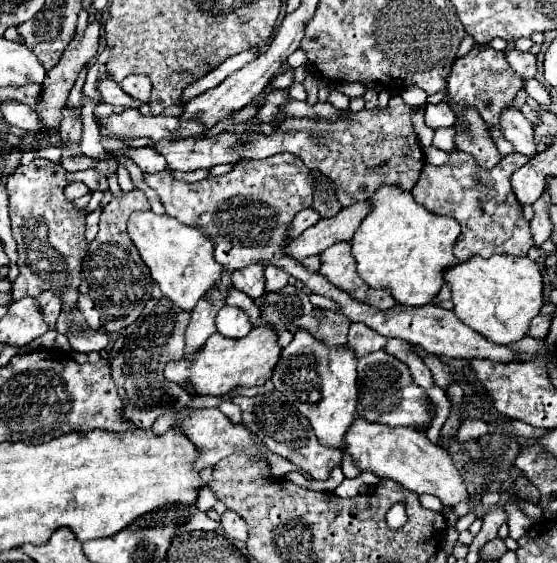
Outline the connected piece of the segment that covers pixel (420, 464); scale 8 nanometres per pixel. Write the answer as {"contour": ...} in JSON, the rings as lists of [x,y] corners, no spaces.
{"contour":[[[358,416],[348,428],[348,434],[344,434],[344,440],[346,452],[352,456],[354,464],[362,472],[372,472],[380,478],[390,478],[418,494],[424,492],[434,494],[442,500],[444,506],[456,506],[458,502],[468,498],[466,484],[458,470],[454,468],[448,452],[438,444],[432,444],[428,438],[424,438],[424,432],[404,426],[390,428],[382,424],[372,424]]]}

